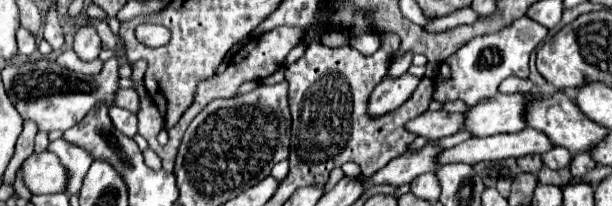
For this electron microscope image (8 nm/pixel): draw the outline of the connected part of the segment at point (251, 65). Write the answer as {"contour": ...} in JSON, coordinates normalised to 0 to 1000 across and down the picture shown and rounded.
{"contour":[[[448,136],[448,146],[435,155],[435,165],[428,165],[425,184],[415,184],[408,214],[402,214],[402,223],[379,282],[376,320],[369,330],[369,350],[366,350],[363,369],[346,369],[343,388],[337,388],[333,408],[327,408],[327,447],[320,456],[317,505],[301,544],[301,563],[291,583],[291,602],[275,631],[275,660],[278,660],[278,670],[275,670],[275,699],[265,709],[265,718],[258,709],[255,660],[252,660],[252,641],[248,641],[248,592],[242,592],[242,563],[232,563],[232,534],[229,534],[229,563],[225,563],[229,650],[242,680],[245,718],[265,767],[265,816],[268,816],[271,835],[278,835],[278,845],[284,835],[284,777],[288,777],[288,738],[291,738],[294,680],[297,680],[297,660],[301,660],[301,631],[307,621],[307,602],[314,592],[314,573],[317,573],[340,495],[346,495],[350,476],[379,476],[379,466],[386,466],[389,427],[392,427],[399,398],[431,388],[435,369],[448,359],[448,350],[464,311],[471,252],[474,252],[490,194],[493,194],[493,146],[490,146],[490,136]]]}

